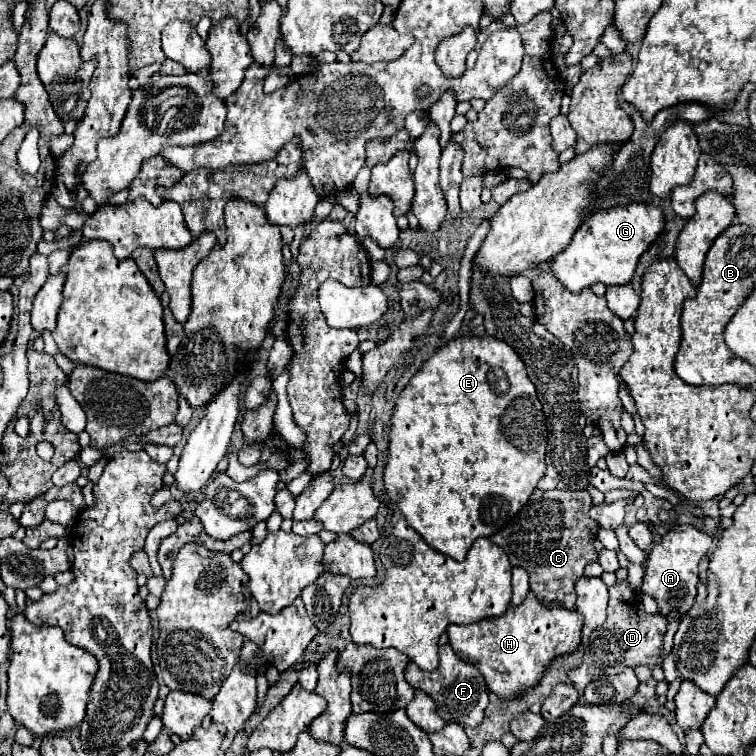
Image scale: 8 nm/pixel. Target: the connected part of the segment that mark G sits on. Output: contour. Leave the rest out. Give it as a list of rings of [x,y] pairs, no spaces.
[[[651,204],[615,206],[607,212],[597,212],[589,216],[575,232],[575,240],[571,240],[571,244],[551,260],[553,274],[571,292],[581,292],[597,282],[605,286],[629,284],[641,254],[649,250],[663,226],[665,216],[661,208]]]

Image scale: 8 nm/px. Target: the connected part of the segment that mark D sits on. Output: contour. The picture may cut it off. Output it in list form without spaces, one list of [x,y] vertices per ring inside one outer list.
[[[627,580],[617,582],[609,588],[609,608],[607,608],[607,620],[601,628],[597,628],[591,638],[589,646],[583,654],[583,664],[577,670],[569,670],[569,682],[577,686],[579,692],[585,690],[589,682],[593,682],[599,676],[613,676],[619,674],[623,668],[631,666],[649,666],[655,668],[663,664],[659,658],[663,634],[667,630],[669,620],[655,614],[645,614],[639,596],[629,588]]]

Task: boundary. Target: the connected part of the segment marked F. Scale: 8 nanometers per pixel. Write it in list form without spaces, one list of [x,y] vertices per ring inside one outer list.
[[[449,644],[439,646],[439,668],[431,672],[421,670],[415,662],[409,662],[405,668],[405,680],[415,688],[429,694],[437,704],[437,714],[445,722],[457,722],[461,726],[479,726],[485,716],[485,706],[489,704],[489,692],[485,686],[485,680],[481,678],[481,672],[477,666],[457,658],[453,648]]]

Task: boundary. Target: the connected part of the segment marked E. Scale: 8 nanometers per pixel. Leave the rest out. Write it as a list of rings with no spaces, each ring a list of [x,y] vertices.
[[[457,336],[421,366],[397,398],[385,490],[431,548],[461,562],[477,538],[503,530],[529,500],[545,474],[545,450],[547,426],[541,402],[517,352],[491,336]]]

